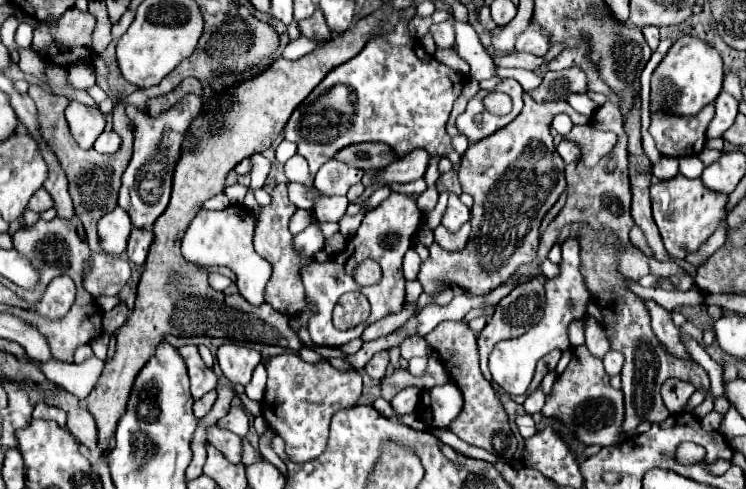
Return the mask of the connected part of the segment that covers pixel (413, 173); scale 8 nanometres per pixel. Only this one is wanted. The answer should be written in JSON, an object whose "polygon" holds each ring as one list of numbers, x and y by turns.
{"polygon":[[414,149,412,153,408,153,406,157,402,157,400,161,390,163,384,171,378,173,378,181,380,183,410,183,416,179,422,179,426,173,430,161,430,153,426,149]]}

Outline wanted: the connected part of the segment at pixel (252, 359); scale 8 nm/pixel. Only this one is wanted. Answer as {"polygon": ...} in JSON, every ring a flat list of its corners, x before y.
{"polygon":[[235,343,220,345,216,359,218,359,218,365,220,365,224,377,234,385,236,383,248,385,256,365,262,363,260,351,248,349,248,347,242,347,242,345]]}

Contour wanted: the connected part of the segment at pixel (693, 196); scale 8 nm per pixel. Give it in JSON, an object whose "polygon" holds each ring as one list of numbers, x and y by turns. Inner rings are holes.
{"polygon":[[680,173,668,181,652,183,650,199,654,221,660,229,664,247,674,259,684,259,688,253,696,251,726,219,728,195,706,189,700,179,688,179]]}

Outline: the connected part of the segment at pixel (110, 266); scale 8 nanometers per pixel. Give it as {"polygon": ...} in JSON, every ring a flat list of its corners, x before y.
{"polygon":[[94,251,90,253,84,277,84,289,90,291,90,295,98,297,120,293,128,279,130,279,130,265,126,259]]}

